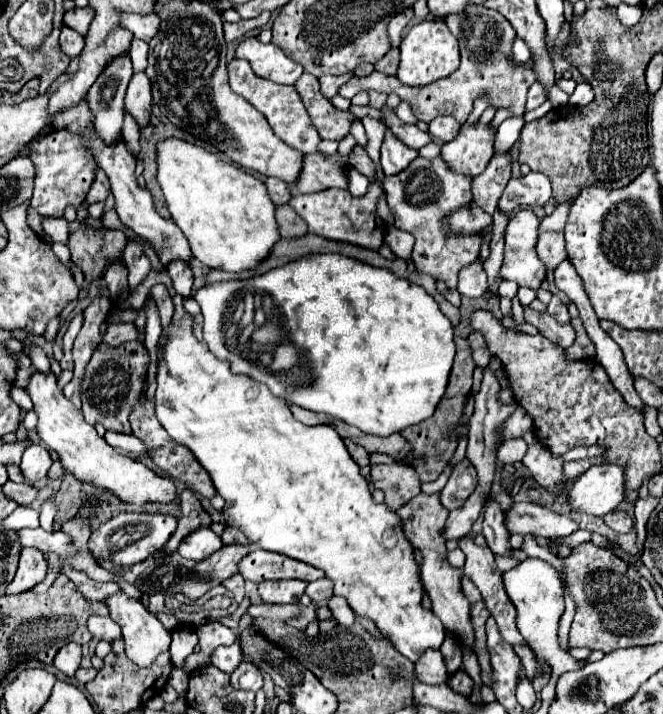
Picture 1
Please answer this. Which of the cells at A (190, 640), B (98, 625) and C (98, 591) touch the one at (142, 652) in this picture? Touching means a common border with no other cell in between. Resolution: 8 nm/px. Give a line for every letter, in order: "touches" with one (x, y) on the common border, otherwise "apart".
A: touches (170, 641)
B: touches (117, 623)
C: touches (110, 596)

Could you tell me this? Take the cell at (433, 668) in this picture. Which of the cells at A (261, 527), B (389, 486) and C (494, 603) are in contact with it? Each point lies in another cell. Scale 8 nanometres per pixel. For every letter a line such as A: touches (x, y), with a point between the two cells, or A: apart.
A: touches (424, 651)
B: apart
C: apart

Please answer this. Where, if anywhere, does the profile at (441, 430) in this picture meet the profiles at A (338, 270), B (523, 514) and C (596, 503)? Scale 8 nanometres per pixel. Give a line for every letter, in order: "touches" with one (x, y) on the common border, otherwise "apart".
A: touches (444, 391)
B: apart
C: apart

